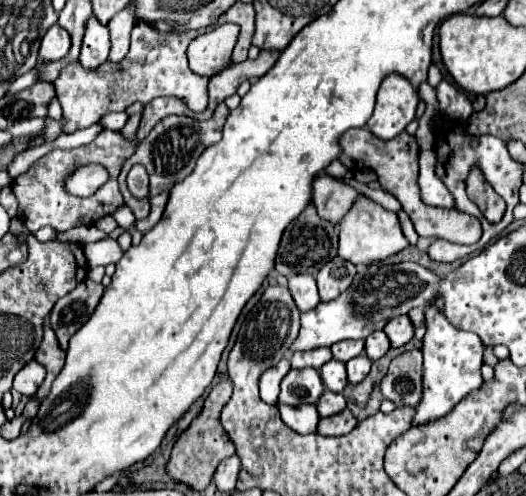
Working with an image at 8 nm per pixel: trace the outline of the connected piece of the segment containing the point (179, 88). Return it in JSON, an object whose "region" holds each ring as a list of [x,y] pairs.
{"region":[[[138,20],[132,30],[130,52],[120,62],[104,62],[102,66],[88,70],[80,60],[70,62],[60,70],[58,80],[54,80],[56,96],[62,104],[60,126],[62,132],[72,134],[76,130],[98,124],[108,112],[124,112],[130,104],[142,102],[148,104],[156,96],[178,96],[190,110],[200,112],[208,106],[206,86],[208,78],[198,78],[188,68],[186,48],[200,34],[200,30],[182,30],[182,32],[158,32],[150,22]]]}

